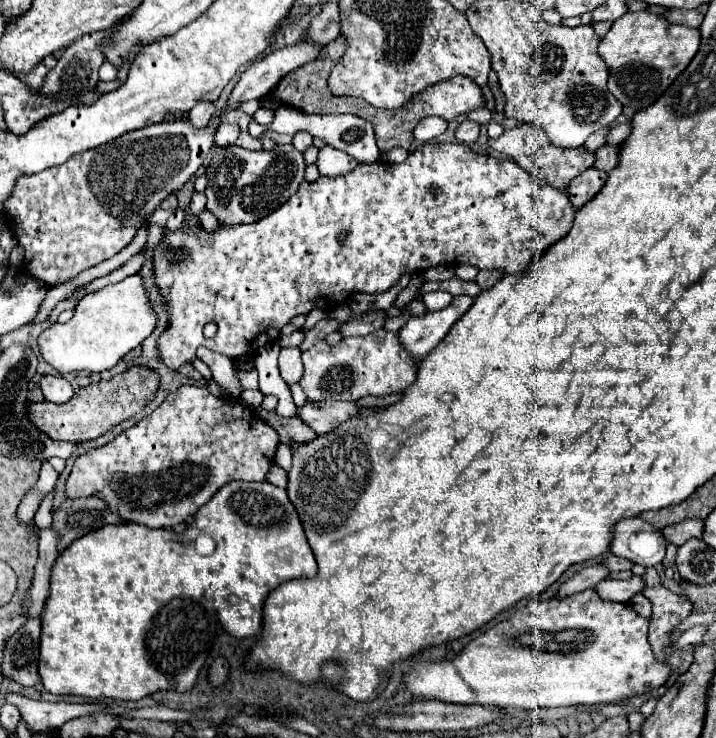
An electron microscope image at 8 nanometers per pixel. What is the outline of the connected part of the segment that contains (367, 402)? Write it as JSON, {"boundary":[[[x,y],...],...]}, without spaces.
{"boundary":[[[392,394],[387,395],[386,397],[363,397],[359,399],[357,403],[360,403],[363,407],[387,407],[393,403],[398,402],[402,398],[403,394]]]}

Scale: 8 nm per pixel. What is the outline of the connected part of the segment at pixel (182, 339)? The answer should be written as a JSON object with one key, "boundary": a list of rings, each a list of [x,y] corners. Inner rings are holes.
{"boundary":[[[422,143],[414,153],[410,153],[406,157],[404,163],[394,165],[394,163],[376,161],[372,165],[358,165],[356,169],[352,169],[344,175],[334,175],[334,177],[320,175],[318,181],[314,181],[314,183],[304,181],[298,187],[298,191],[282,207],[278,207],[274,213],[266,215],[264,219],[260,219],[256,223],[248,223],[248,225],[224,225],[224,223],[220,223],[216,231],[206,231],[204,227],[182,227],[178,231],[164,233],[162,241],[154,247],[154,255],[152,255],[154,281],[156,281],[156,287],[162,295],[164,305],[168,309],[168,327],[158,337],[158,357],[170,371],[178,371],[178,367],[182,367],[186,363],[192,365],[198,359],[196,349],[200,345],[208,347],[210,351],[222,353],[232,361],[252,359],[260,349],[268,347],[268,343],[278,341],[280,329],[290,325],[294,317],[308,315],[310,309],[328,311],[328,309],[340,307],[356,293],[370,293],[370,295],[386,293],[388,289],[398,285],[398,281],[404,275],[412,277],[412,275],[424,273],[428,267],[470,263],[478,269],[504,269],[506,273],[520,273],[526,269],[526,265],[530,263],[532,257],[540,255],[546,247],[550,247],[552,243],[556,243],[558,239],[562,239],[570,231],[572,219],[574,219],[574,209],[570,207],[564,191],[552,189],[548,183],[532,179],[532,175],[528,175],[514,161],[478,155],[464,143]],[[208,321],[214,321],[218,325],[218,333],[212,339],[202,337],[202,327]]]}

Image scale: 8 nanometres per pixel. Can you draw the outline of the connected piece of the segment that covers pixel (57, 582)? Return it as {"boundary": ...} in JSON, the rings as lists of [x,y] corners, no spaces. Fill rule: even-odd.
{"boundary":[[[268,481],[226,483],[194,515],[194,521],[200,519],[206,521],[206,527],[196,533],[210,533],[216,541],[210,557],[198,555],[194,543],[172,539],[172,531],[168,529],[148,529],[136,523],[106,525],[90,531],[58,555],[50,577],[50,597],[42,613],[38,673],[46,691],[54,695],[118,701],[138,701],[160,689],[186,691],[194,685],[204,663],[204,647],[216,637],[220,623],[234,637],[256,637],[262,629],[264,601],[272,589],[290,579],[316,577],[318,567],[314,553],[286,489]],[[216,597],[230,601],[220,605],[220,619]]]}

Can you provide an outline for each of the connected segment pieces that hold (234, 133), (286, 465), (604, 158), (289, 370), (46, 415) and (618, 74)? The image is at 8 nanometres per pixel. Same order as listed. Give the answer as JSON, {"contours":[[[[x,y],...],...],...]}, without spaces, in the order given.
{"contours":[[[[222,123],[220,131],[216,133],[216,145],[234,145],[236,139],[240,137],[240,127],[238,125],[230,125],[230,123]]],[[[279,444],[274,461],[288,472],[292,466],[292,452],[290,448],[287,445]]],[[[604,145],[604,147],[600,147],[596,153],[594,153],[594,167],[598,169],[598,171],[610,171],[610,169],[614,169],[616,167],[616,163],[618,163],[618,149],[616,147],[610,147],[610,145]]],[[[284,347],[280,349],[280,359],[278,359],[280,375],[286,383],[298,383],[304,373],[304,365],[300,359],[300,349],[298,347]]],[[[132,367],[124,375],[118,375],[110,381],[92,383],[76,391],[76,395],[68,403],[62,403],[62,405],[56,405],[56,403],[52,405],[46,401],[32,403],[28,411],[32,415],[32,421],[40,427],[40,431],[44,431],[48,437],[56,441],[70,441],[70,443],[90,441],[100,437],[114,425],[118,425],[120,421],[136,415],[148,401],[152,401],[158,389],[158,381],[160,377],[154,371],[144,367]]],[[[636,11],[626,13],[618,21],[612,23],[612,29],[606,33],[604,39],[600,39],[598,55],[608,67],[608,91],[626,107],[632,107],[636,111],[652,105],[666,89],[668,85],[688,67],[692,57],[696,55],[700,47],[700,31],[690,29],[684,25],[670,25],[668,21],[660,19],[654,13],[648,11]]]]}

